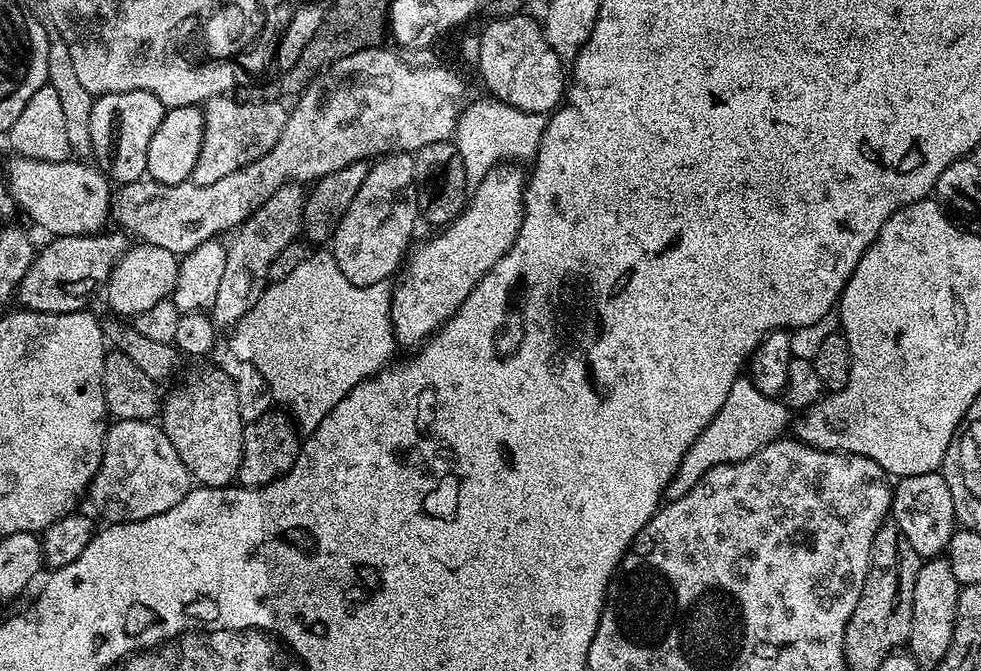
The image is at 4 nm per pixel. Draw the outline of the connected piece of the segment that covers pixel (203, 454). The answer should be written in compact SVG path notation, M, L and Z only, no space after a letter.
M204 368L197 376L185 382L184 388L176 388L162 400L162 416L172 420L172 428L167 429L174 450L178 450L178 458L186 466L197 485L206 488L227 488L236 480L238 466L244 457L242 442L244 441L245 422L239 416L238 396L235 394L233 377L220 368Z

